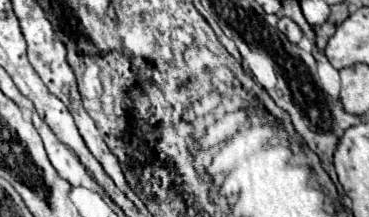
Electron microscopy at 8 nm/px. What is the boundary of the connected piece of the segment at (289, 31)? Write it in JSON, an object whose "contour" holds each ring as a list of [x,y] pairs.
{"contour":[[[282,16],[282,18],[278,20],[278,30],[280,30],[292,44],[298,44],[298,42],[302,40],[302,30],[300,30],[300,26],[298,26],[292,18],[288,18],[288,16]]]}

